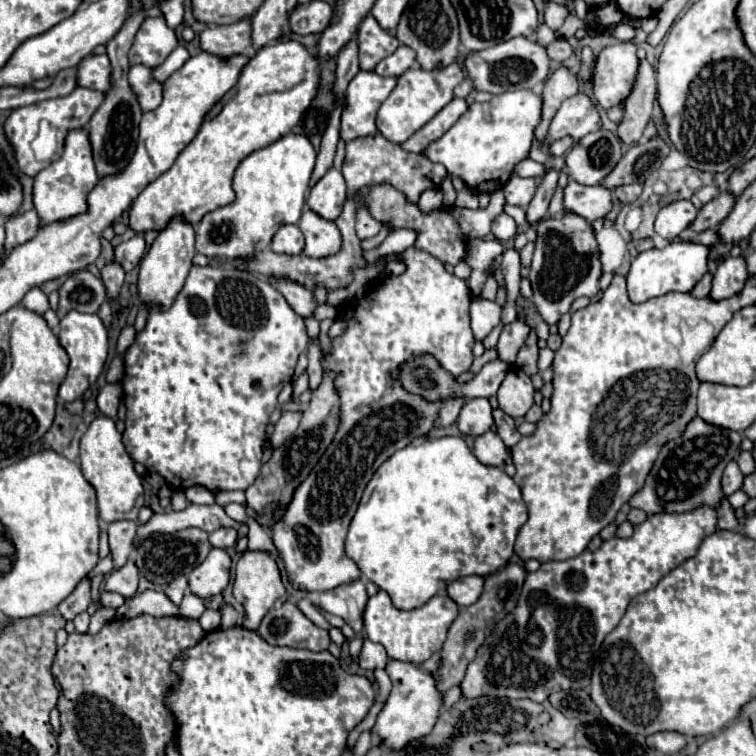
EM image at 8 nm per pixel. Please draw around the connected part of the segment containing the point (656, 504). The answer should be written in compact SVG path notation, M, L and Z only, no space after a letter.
M692 418L682 436L670 440L660 450L658 460L654 462L646 484L630 498L630 506L644 510L646 514L656 512L690 512L700 504L720 504L724 498L720 488L720 476L726 464L740 452L742 434L726 428L712 426L702 418Z

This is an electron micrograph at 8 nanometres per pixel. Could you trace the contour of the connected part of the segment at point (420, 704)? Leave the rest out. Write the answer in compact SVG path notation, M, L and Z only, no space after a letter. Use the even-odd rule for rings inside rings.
M390 660L386 668L390 680L392 680L392 692L378 714L376 726L372 728L374 734L378 734L388 748L404 748L414 738L426 736L432 732L438 712L442 708L442 692L438 690L438 680L432 672L426 672L418 668L412 662L400 662L400 660Z

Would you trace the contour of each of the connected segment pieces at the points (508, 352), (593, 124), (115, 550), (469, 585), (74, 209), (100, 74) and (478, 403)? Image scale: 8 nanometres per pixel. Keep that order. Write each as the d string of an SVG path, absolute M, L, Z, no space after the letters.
M514 320L512 324L504 326L498 340L498 356L502 360L508 360L508 364L514 364L516 352L524 346L528 334L530 334L530 326L524 320Z
M576 92L566 98L558 110L558 114L550 122L550 130L546 136L546 144L552 144L564 136L572 136L580 140L582 136L596 132L602 128L600 114L586 92Z
M118 520L110 522L108 536L110 536L110 550L114 556L114 568L120 568L126 564L126 560L132 554L132 540L136 534L136 522L132 520Z
M464 576L448 584L448 596L458 604L458 606L470 606L474 604L484 588L484 578L482 576Z
M86 128L70 130L64 140L62 156L48 164L48 168L40 170L34 180L34 208L40 212L42 224L50 224L54 220L62 220L68 216L76 216L86 208L86 196L96 186L96 168L92 160L92 146Z
M90 54L76 66L76 84L90 90L108 92L108 72L112 72L106 54Z
M486 398L466 400L462 410L460 410L460 416L458 416L456 424L458 424L458 430L462 434L470 434L470 436L484 434L494 424L490 402Z

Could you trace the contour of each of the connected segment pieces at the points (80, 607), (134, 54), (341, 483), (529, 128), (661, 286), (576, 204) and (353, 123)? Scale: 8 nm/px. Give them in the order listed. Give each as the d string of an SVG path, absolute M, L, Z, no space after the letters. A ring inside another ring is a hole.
M86 576L86 578L80 580L80 584L76 586L76 590L64 602L60 602L58 612L66 620L74 620L74 616L80 614L80 612L84 612L90 602L92 602L92 596L90 596L90 578Z
M162 16L158 18L146 18L132 42L132 48L128 52L130 66L132 64L144 64L148 68L160 66L168 54L178 46L178 38L174 30L166 26L166 20Z
M406 248L402 252L402 262L406 264L406 270L400 276L384 278L366 296L340 306L340 314L336 318L346 322L346 330L332 340L330 352L322 354L320 358L324 372L336 374L334 386L340 396L340 424L332 444L326 448L318 466L296 490L292 504L288 504L284 520L280 520L276 528L272 528L274 546L284 560L288 582L294 590L326 592L360 578L358 566L344 552L344 538L362 498L362 492L372 474L382 466L382 462L386 462L396 450L408 446L414 438L426 436L438 420L442 402L430 402L424 396L412 394L402 384L398 384L396 374L400 364L414 356L432 354L438 364L456 378L462 372L468 372L474 360L474 336L470 328L472 294L468 288L468 280L446 272L444 264L438 258L418 248Z
M532 90L504 92L504 94L494 96L490 102L470 104L466 114L440 140L436 140L436 144L430 144L424 154L430 160L444 164L448 174L458 176L474 194L480 194L480 192L492 194L508 182L508 178L514 172L514 166L528 158L532 142L534 142L534 130L540 124L540 120L542 120L542 98L540 98L540 94L536 94Z
M674 240L664 250L646 250L642 252L628 272L628 296L632 302L640 304L656 296L664 296L670 290L672 292L690 292L696 282L708 272L708 254L710 246L696 244L696 242L684 242Z
M574 180L564 188L564 210L584 216L588 222L606 216L612 210L612 190L604 186L582 186Z
M360 70L344 92L344 106L340 118L340 138L354 140L376 132L378 106L388 98L396 86L394 78L378 76L376 72Z

